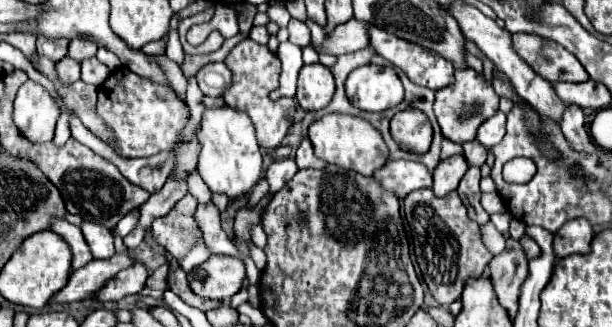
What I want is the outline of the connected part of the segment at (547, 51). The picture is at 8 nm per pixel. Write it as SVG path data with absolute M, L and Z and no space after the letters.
M512 34L514 50L524 58L536 74L548 82L584 82L588 72L578 58L564 50L558 42L540 38L538 34Z

